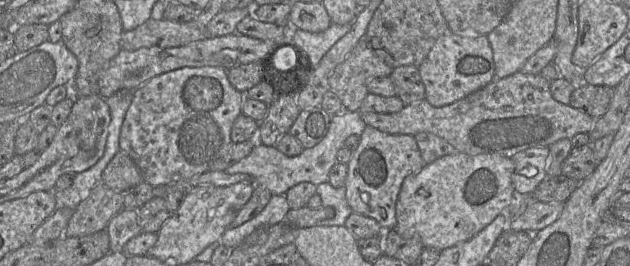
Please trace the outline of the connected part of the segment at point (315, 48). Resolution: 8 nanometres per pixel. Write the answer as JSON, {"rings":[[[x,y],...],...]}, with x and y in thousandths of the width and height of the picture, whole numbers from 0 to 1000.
{"rings":[[[527,86],[511,120],[490,120],[459,98],[459,158],[492,218],[497,252],[503,248],[513,207],[556,109],[559,86]]]}

